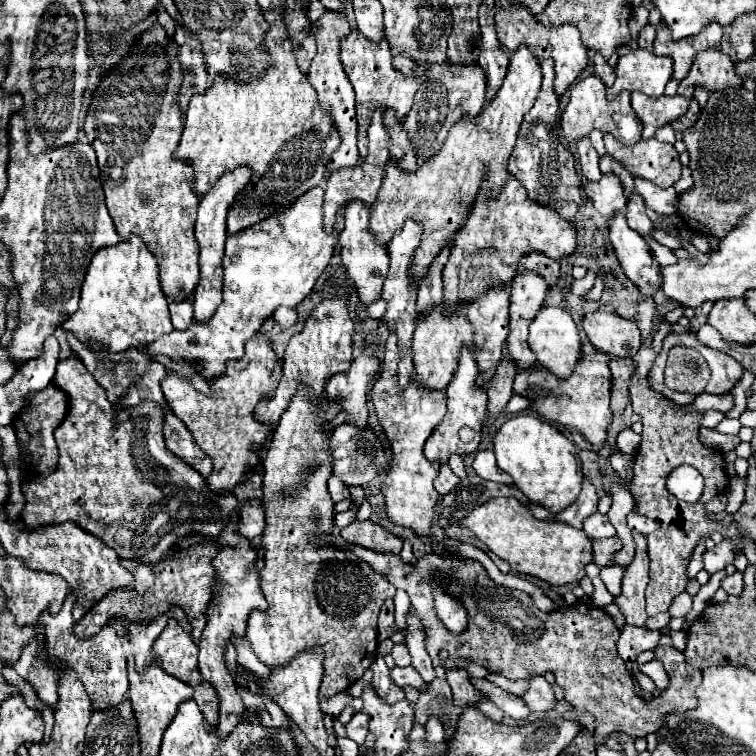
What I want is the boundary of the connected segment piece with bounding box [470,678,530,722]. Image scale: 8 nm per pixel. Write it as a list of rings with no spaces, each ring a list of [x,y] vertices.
[[[470,678],[470,682],[472,682],[474,688],[478,688],[480,692],[484,692],[498,708],[502,708],[514,720],[522,722],[522,720],[526,720],[530,716],[530,710],[524,704],[522,698],[518,698],[518,696],[514,696],[514,694],[510,694],[510,692],[498,688],[498,686],[494,686],[492,682],[482,680],[482,678]]]

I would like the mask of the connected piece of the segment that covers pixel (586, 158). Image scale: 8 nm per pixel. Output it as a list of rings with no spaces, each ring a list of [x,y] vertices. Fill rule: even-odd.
[[[590,138],[578,140],[578,162],[580,162],[580,172],[588,182],[598,182],[600,180],[600,168],[598,168],[598,154],[590,144]]]

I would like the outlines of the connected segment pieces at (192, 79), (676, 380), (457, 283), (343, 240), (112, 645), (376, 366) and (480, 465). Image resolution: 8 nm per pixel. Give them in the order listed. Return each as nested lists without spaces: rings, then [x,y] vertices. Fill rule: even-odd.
[[[176,28],[174,42],[178,44],[178,60],[180,68],[184,72],[180,90],[178,90],[178,106],[182,112],[186,112],[188,102],[194,94],[204,94],[208,88],[208,74],[204,66],[204,54],[200,40],[196,34],[192,34],[186,28]]]
[[[674,346],[668,354],[668,364],[666,364],[666,382],[668,386],[674,386],[676,390],[684,390],[690,392],[694,396],[702,394],[708,380],[710,380],[710,370],[708,364],[704,362],[704,358],[686,346]],[[686,356],[692,356],[698,362],[698,370],[690,370],[684,362]]]
[[[508,178],[500,196],[488,198],[488,192],[480,192],[480,200],[462,232],[454,238],[450,260],[442,272],[444,278],[444,304],[472,302],[486,294],[488,288],[508,286],[518,272],[518,260],[530,252],[546,254],[560,260],[576,248],[576,228],[568,220],[560,220],[556,212],[542,204],[532,204],[526,198],[524,188],[518,188],[514,178]]]
[[[358,200],[346,206],[344,218],[346,218],[346,226],[340,232],[340,246],[342,246],[342,264],[346,268],[346,274],[358,294],[358,300],[362,304],[372,304],[380,298],[382,292],[382,284],[386,280],[388,274],[388,252],[382,244],[376,242],[376,238],[372,236],[372,232],[368,230],[368,220],[370,220],[370,212],[372,208],[368,208],[366,204],[360,204]]]
[[[68,594],[62,610],[52,616],[48,612],[42,612],[40,622],[44,626],[44,642],[48,654],[28,654],[28,650],[20,656],[20,660],[12,666],[26,682],[32,684],[32,690],[36,692],[38,700],[48,706],[50,710],[56,710],[58,704],[58,680],[62,670],[74,670],[78,680],[84,684],[86,694],[92,702],[94,710],[110,710],[118,708],[124,698],[128,696],[128,674],[126,674],[126,662],[128,658],[134,658],[136,664],[146,664],[146,656],[150,656],[152,644],[158,638],[160,630],[164,630],[166,620],[154,620],[152,624],[124,624],[124,620],[116,620],[116,624],[108,624],[96,640],[76,640],[72,636],[72,604],[76,594]]]
[[[360,354],[350,366],[348,372],[332,376],[326,384],[326,396],[330,402],[340,402],[340,410],[348,414],[346,424],[352,424],[360,430],[368,426],[368,408],[366,394],[370,382],[376,378],[380,370],[380,362],[374,356]]]
[[[480,450],[474,458],[472,468],[476,470],[476,474],[484,480],[492,480],[492,482],[502,482],[502,484],[512,484],[512,478],[498,468],[496,460],[494,460],[494,452],[490,450]]]

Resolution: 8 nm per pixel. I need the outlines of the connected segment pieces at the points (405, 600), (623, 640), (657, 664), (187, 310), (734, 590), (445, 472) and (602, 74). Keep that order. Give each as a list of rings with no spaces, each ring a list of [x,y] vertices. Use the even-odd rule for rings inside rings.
[[[398,590],[396,596],[394,596],[394,604],[396,604],[396,624],[398,624],[400,632],[406,634],[404,616],[406,616],[406,612],[408,612],[408,608],[410,608],[410,598],[408,598],[408,594],[406,594],[404,590]]]
[[[624,626],[618,638],[618,652],[626,660],[628,668],[636,666],[636,656],[644,650],[654,650],[660,642],[660,632],[636,628],[636,626]]]
[[[652,660],[652,662],[646,662],[646,664],[640,664],[638,668],[652,679],[654,684],[656,684],[656,690],[664,690],[668,686],[668,674],[662,666],[660,660]]]
[[[184,300],[180,304],[170,304],[174,330],[186,330],[192,324],[192,300]]]
[[[734,572],[732,576],[728,576],[728,578],[722,582],[722,588],[724,588],[728,594],[742,594],[742,590],[744,590],[742,572]]]
[[[444,464],[444,468],[440,468],[438,478],[434,480],[434,488],[436,488],[436,492],[438,492],[440,496],[446,496],[448,492],[452,492],[452,490],[456,488],[456,484],[458,484],[458,476],[450,470],[448,464]]]
[[[600,54],[594,56],[594,74],[604,82],[606,88],[614,84],[614,70],[608,66],[608,62]]]

